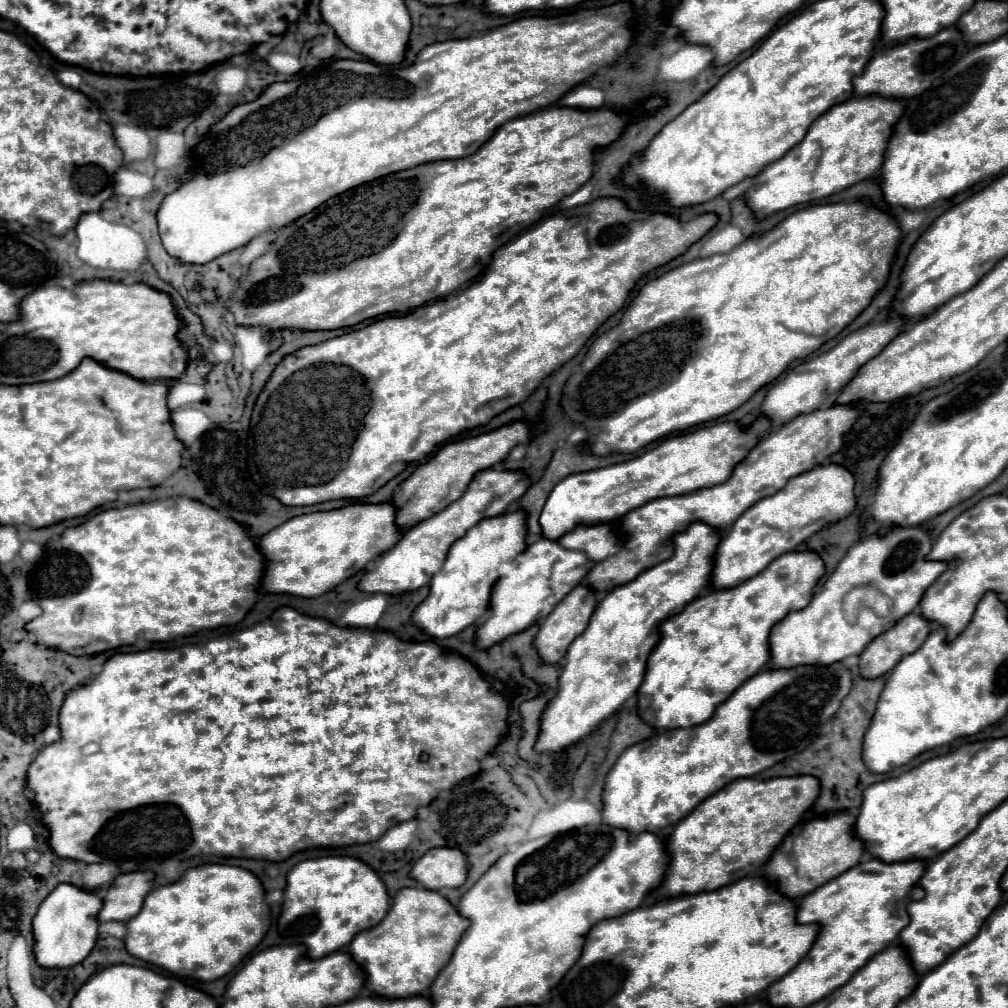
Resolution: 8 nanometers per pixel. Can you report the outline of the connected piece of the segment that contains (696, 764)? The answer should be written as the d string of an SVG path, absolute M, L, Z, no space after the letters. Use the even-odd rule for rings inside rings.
M841 661L831 665L799 665L793 669L763 669L747 679L735 697L719 705L719 711L701 725L689 729L665 729L629 749L617 759L603 787L603 823L631 833L659 833L661 829L679 823L701 801L723 789L727 783L753 777L763 769L803 751L813 743L815 735L839 711L843 699L853 689L853 673Z

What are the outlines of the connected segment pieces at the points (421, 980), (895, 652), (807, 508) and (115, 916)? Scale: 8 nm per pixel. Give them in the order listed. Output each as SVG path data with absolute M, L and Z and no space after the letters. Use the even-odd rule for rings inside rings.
M405 887L397 891L387 917L379 925L361 931L347 951L365 969L365 987L375 995L389 999L427 995L435 975L449 963L465 929L467 919L439 891Z
M909 613L889 631L875 637L861 653L861 675L879 677L891 671L903 655L919 649L931 633L931 621L921 613Z
M827 463L797 475L787 481L787 487L775 495L761 499L755 507L749 507L723 535L717 555L711 585L735 587L757 573L761 573L779 555L793 551L799 543L821 531L823 527L849 517L857 507L855 501L855 475L837 463Z
M133 871L119 875L109 887L99 921L129 921L141 911L145 895L151 891L155 881L153 871Z

